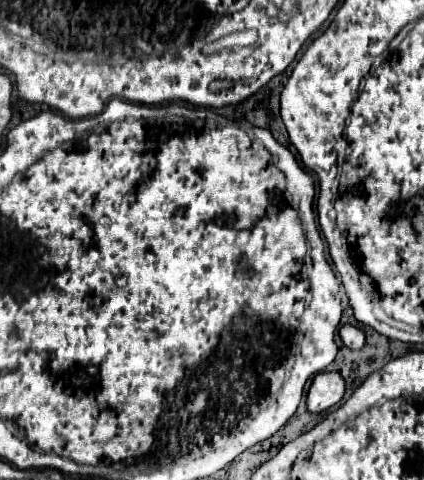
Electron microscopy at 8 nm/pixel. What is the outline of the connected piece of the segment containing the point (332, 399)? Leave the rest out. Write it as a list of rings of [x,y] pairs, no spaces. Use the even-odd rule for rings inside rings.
[[[318,373],[308,389],[306,409],[312,415],[324,413],[344,397],[344,379],[340,373]]]

